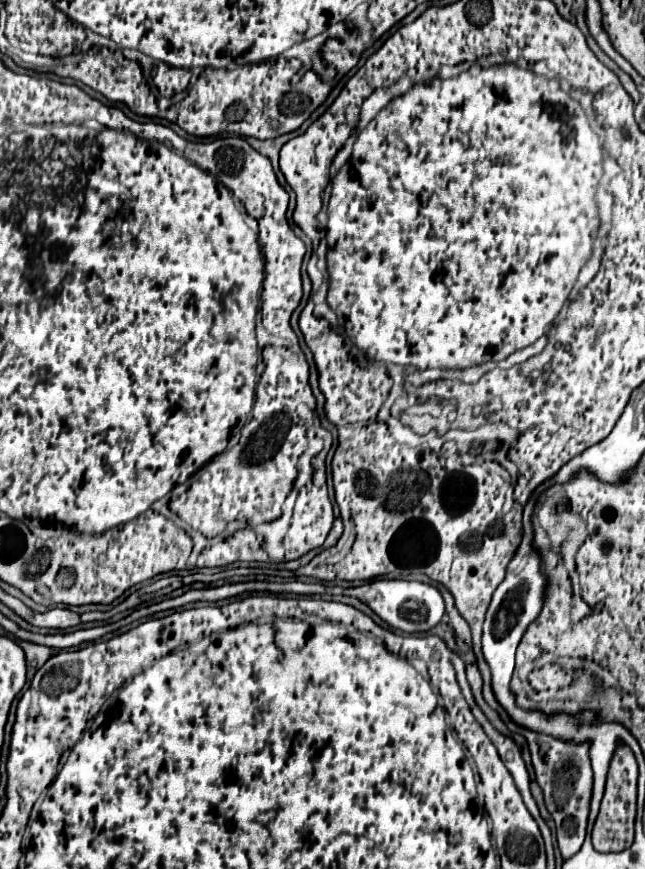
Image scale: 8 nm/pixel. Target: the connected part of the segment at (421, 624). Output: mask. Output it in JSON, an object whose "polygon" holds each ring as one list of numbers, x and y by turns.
{"polygon":[[375,580,363,586,344,588,334,586,333,595,345,595,359,598,365,602,383,622,387,622,395,630,403,630,407,634,427,632,437,626,445,614,445,600,441,592,425,582,409,582,409,580]]}

